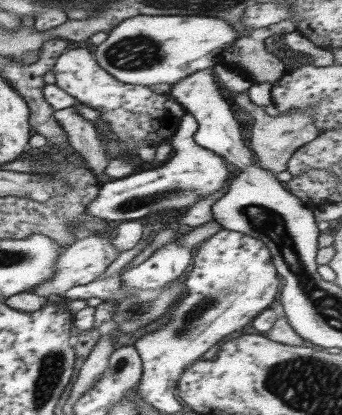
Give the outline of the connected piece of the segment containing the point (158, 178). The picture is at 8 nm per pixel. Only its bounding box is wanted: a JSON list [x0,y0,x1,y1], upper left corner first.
[86,112,230,225]

